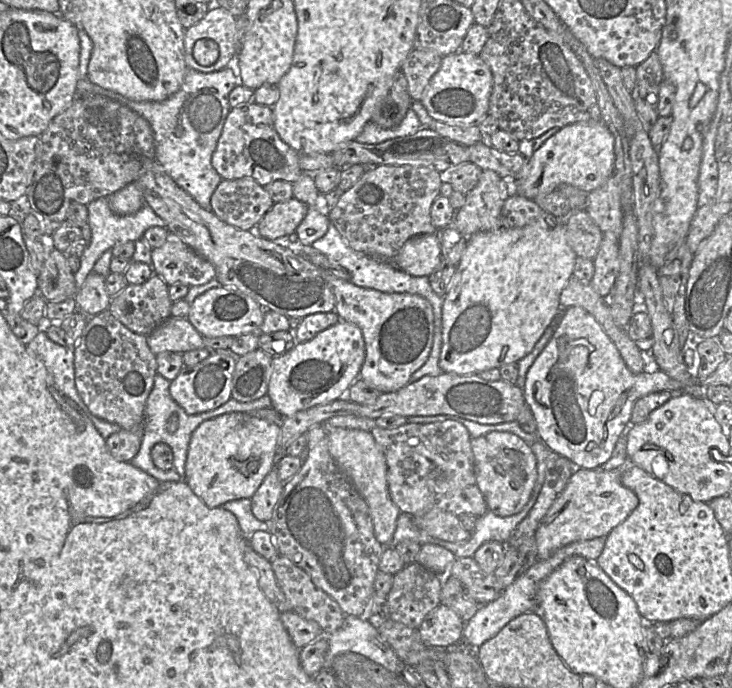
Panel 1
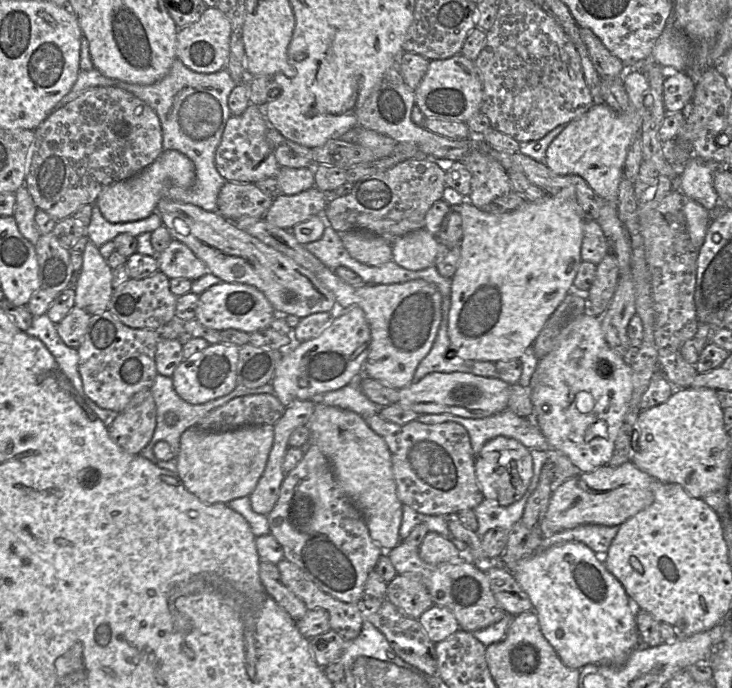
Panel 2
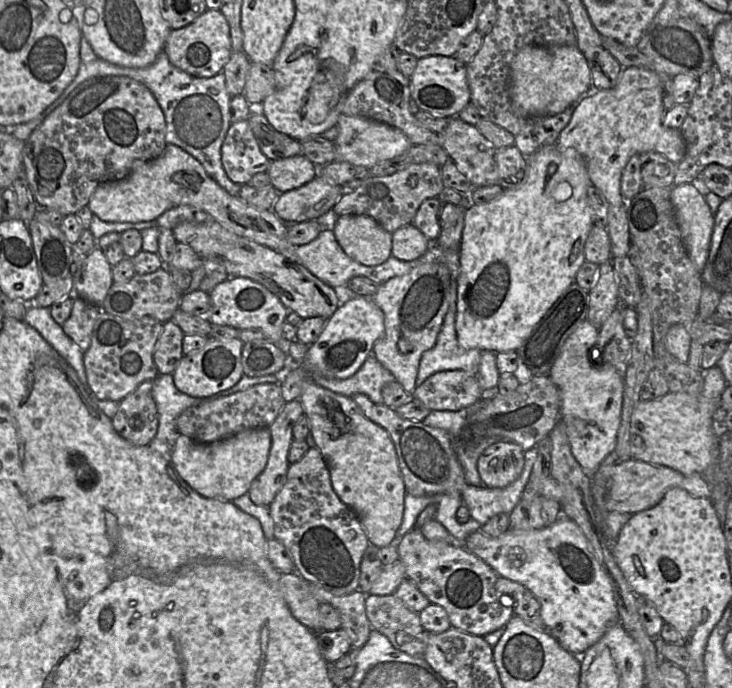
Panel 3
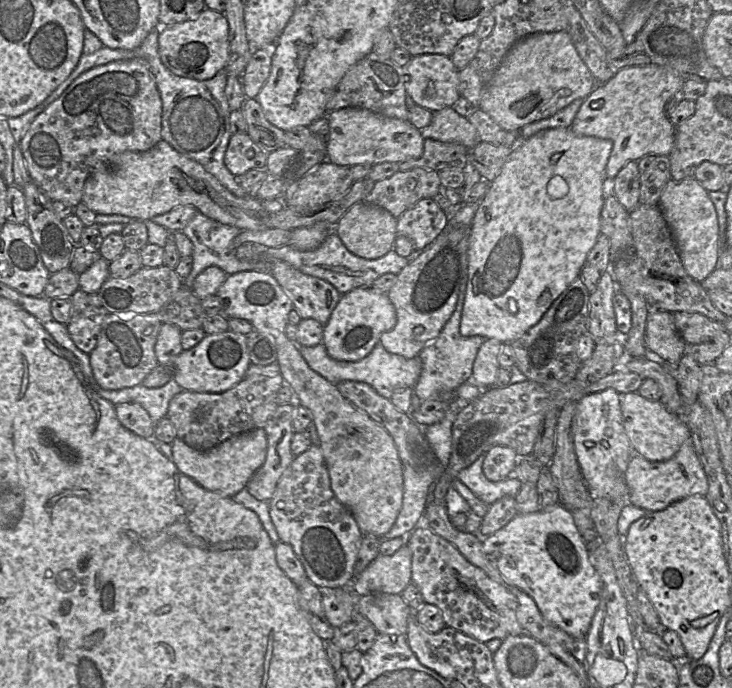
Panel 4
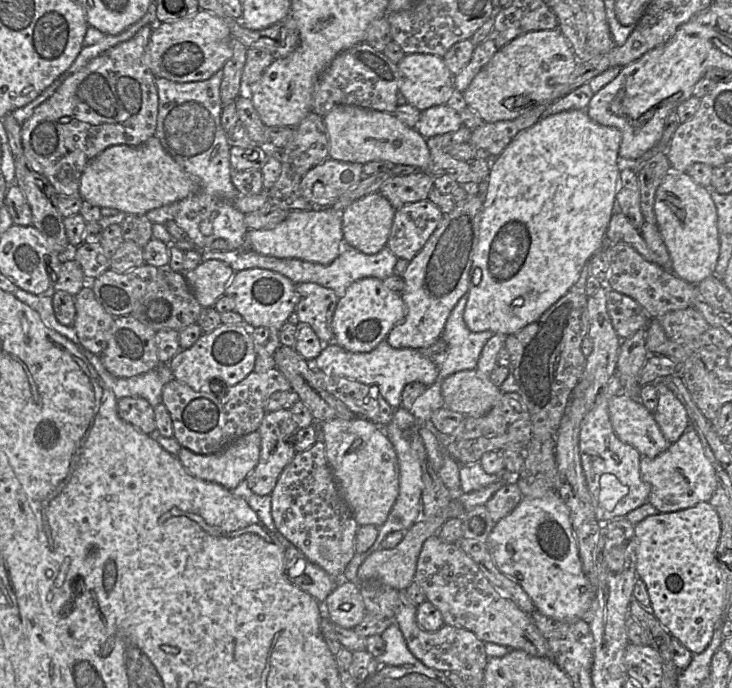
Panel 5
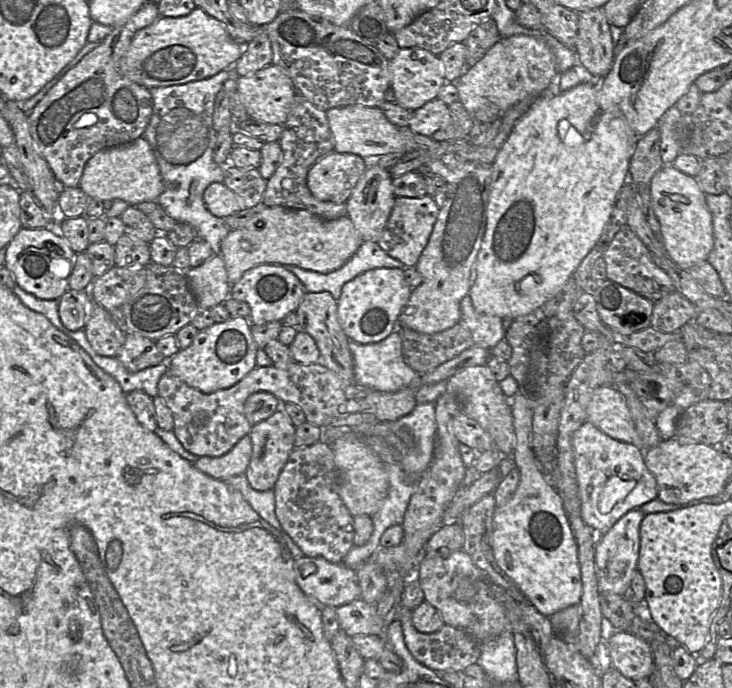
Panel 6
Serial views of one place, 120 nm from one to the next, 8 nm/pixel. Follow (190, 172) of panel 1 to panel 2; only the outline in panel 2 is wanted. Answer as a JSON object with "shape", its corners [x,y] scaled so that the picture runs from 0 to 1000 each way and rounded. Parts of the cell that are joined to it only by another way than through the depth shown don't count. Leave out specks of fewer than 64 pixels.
{"shape":[[[239,86],[231,105],[216,119],[190,124],[152,115],[130,99],[109,102],[97,128],[74,156],[72,163],[128,126],[157,126],[180,135],[204,153],[214,166],[221,186],[223,218],[240,218],[254,225],[266,243],[266,265],[258,275],[236,270],[228,276],[228,286],[236,292],[260,292],[288,305],[296,304],[296,286],[309,262],[299,253],[294,240],[294,222],[299,212],[316,163],[311,142],[324,122],[310,100],[294,106],[270,106],[254,97],[247,87]]]}

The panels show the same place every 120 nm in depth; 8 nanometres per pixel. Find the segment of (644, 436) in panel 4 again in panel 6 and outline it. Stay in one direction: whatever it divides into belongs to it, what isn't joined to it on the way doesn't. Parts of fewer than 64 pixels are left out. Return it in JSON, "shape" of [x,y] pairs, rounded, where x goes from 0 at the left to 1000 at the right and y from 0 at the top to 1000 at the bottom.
{"shape":[[[836,560],[811,567],[802,590],[802,612],[835,637],[884,656],[880,654],[852,576]]]}

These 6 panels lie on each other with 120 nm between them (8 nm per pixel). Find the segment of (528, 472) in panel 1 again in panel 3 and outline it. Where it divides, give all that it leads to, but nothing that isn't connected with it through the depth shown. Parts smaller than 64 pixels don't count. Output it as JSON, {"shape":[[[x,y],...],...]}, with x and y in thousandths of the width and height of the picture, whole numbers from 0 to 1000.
{"shape":[[[679,642],[664,651],[652,669],[652,683],[664,709],[689,709],[713,688],[716,656],[698,642]]]}

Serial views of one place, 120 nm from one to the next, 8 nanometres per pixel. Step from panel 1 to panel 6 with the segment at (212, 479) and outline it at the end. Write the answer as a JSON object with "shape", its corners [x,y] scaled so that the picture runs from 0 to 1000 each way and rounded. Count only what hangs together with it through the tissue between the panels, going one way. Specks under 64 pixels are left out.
{"shape":[[[336,631],[310,658],[296,664],[275,663],[264,676],[275,686],[307,699],[310,695],[335,688],[343,661],[344,640],[340,631]]]}

